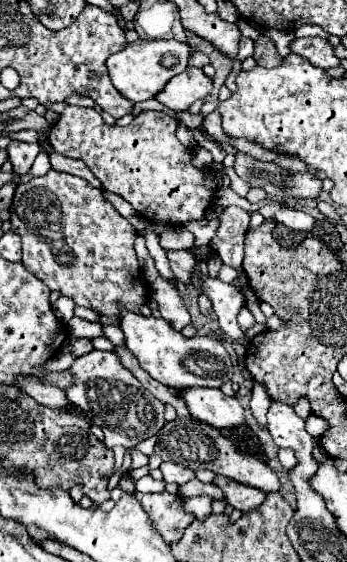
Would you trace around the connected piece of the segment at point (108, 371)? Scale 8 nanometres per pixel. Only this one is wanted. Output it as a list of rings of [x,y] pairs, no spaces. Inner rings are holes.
[[[92,350],[76,358],[68,372],[74,376],[74,384],[64,390],[66,398],[70,398],[68,402],[78,406],[92,424],[102,428],[104,444],[108,448],[114,446],[134,448],[138,442],[156,436],[160,428],[166,424],[162,402],[154,398],[132,376],[132,372],[120,364],[120,358],[114,352]]]

